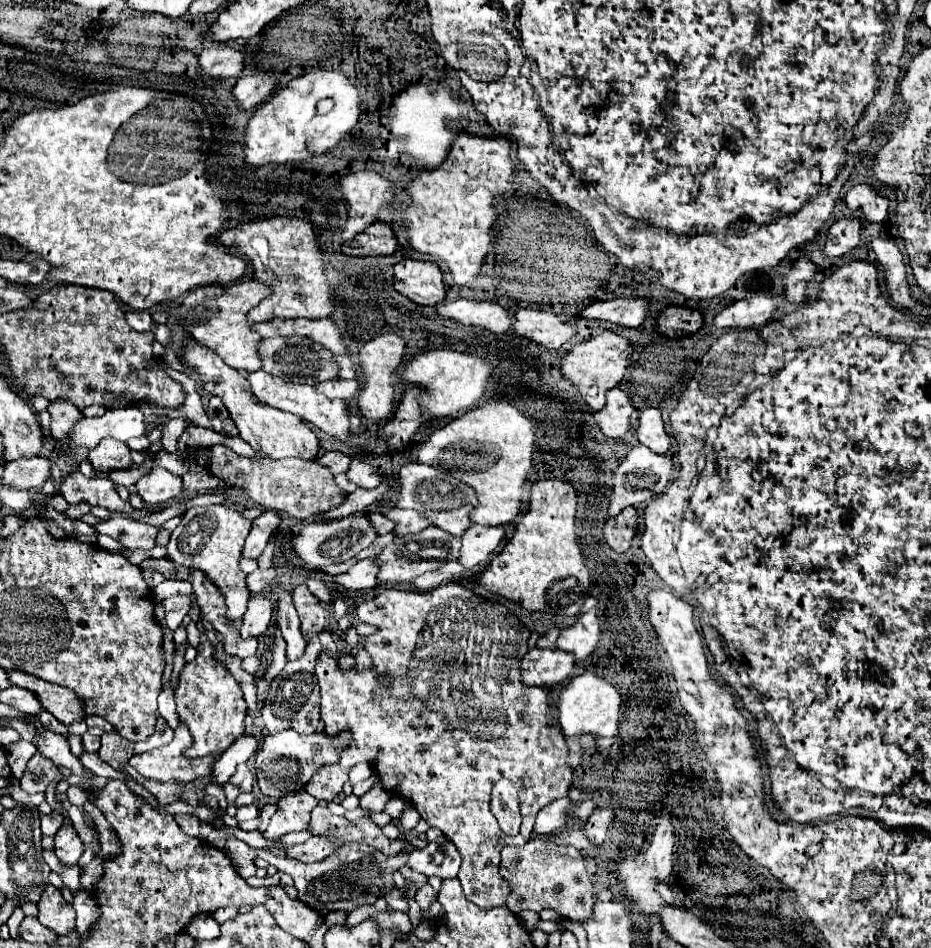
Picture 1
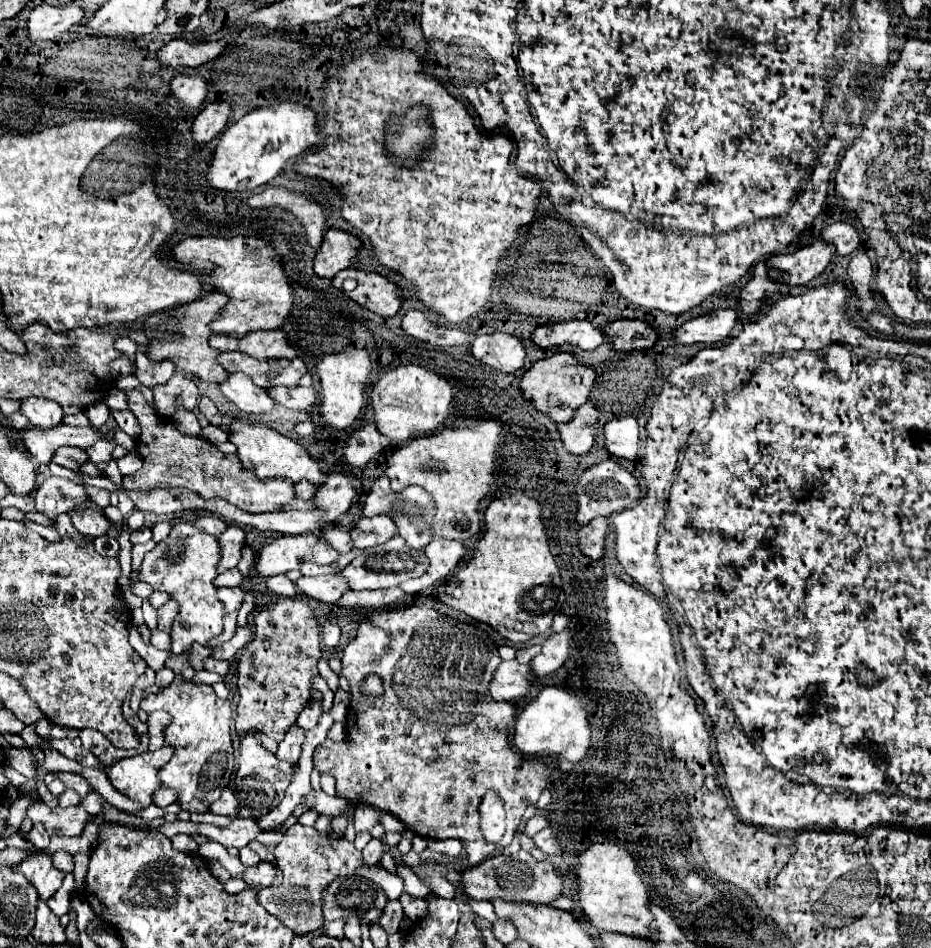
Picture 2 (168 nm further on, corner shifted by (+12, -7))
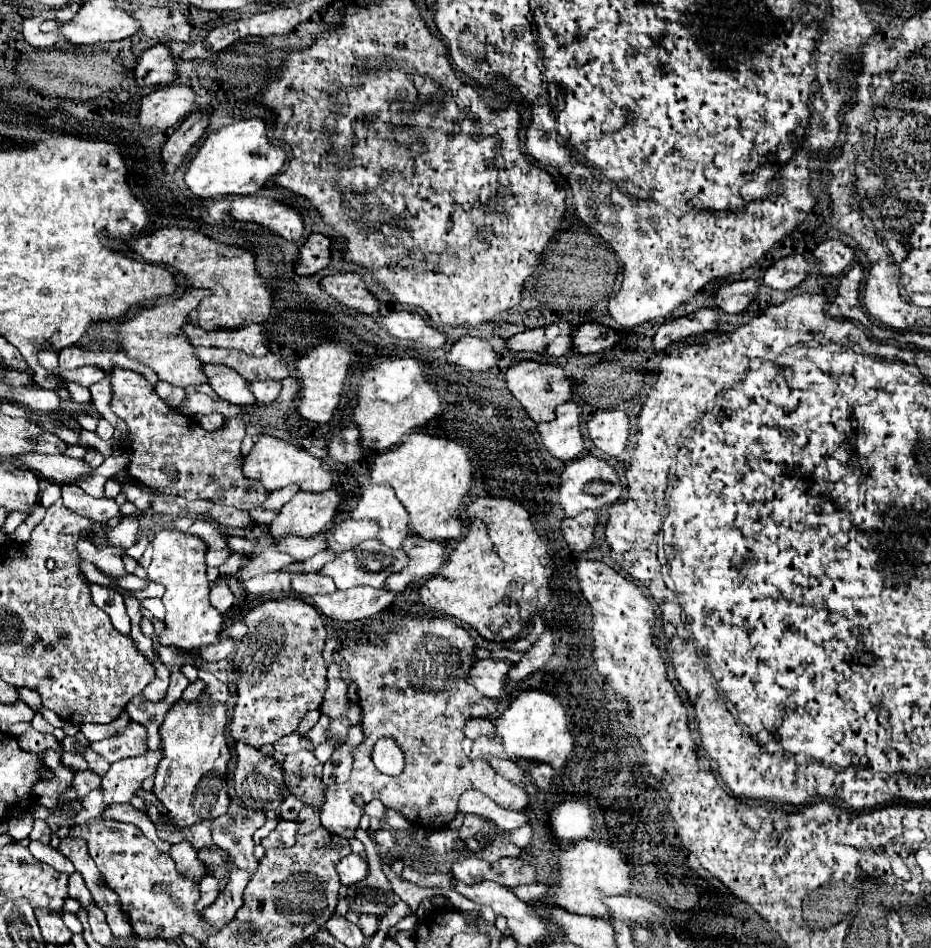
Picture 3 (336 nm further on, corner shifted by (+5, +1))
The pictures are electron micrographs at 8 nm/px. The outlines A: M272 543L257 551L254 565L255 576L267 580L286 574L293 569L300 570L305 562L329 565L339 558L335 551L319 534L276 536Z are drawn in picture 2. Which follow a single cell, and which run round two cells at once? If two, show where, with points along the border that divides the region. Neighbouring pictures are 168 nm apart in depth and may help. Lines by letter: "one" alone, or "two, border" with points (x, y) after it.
A: one

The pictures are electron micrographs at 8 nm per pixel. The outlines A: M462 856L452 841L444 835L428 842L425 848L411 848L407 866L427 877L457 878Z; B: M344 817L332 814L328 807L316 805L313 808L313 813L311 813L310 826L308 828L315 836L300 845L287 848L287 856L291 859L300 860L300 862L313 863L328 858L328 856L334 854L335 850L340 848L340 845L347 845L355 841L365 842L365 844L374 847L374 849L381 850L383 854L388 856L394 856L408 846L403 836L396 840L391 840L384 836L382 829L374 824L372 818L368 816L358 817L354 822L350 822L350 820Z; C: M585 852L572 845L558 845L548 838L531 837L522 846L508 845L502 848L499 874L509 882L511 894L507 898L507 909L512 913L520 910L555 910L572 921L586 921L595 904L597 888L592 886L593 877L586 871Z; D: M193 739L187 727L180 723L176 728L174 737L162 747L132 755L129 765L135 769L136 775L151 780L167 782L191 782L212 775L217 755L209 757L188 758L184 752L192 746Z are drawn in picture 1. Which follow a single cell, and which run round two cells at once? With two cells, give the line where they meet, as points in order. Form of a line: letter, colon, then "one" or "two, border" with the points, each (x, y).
A: one
B: two, border (315, 835), (327, 835), (339, 845)
C: one
D: one

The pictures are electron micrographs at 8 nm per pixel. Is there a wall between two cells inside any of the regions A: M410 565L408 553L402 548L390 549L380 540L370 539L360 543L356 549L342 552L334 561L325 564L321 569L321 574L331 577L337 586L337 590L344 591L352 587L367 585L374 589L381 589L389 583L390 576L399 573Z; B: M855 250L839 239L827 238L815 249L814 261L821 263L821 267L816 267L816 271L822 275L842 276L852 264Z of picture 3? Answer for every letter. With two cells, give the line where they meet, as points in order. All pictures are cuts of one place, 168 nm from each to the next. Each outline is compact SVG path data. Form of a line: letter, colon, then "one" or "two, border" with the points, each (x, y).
A: one
B: one

